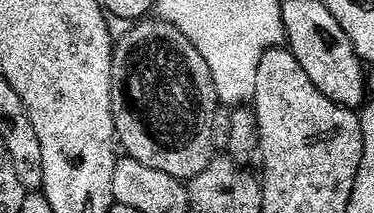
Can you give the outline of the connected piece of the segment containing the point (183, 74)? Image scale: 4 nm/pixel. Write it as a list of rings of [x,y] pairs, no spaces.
[[[142,19],[131,24],[127,29],[130,30],[123,37],[119,36],[115,40],[114,58],[112,58],[112,91],[110,94],[112,95],[114,136],[117,144],[125,156],[144,163],[144,167],[156,167],[156,171],[164,171],[164,175],[172,175],[179,179],[189,179],[200,175],[200,171],[204,171],[204,167],[208,167],[208,163],[216,156],[216,150],[212,143],[212,115],[216,115],[220,102],[212,83],[212,71],[208,71],[208,63],[204,63],[204,55],[200,55],[200,51],[196,51],[196,47],[192,47],[188,35],[184,35],[184,31],[180,31],[172,23],[157,19]]]

